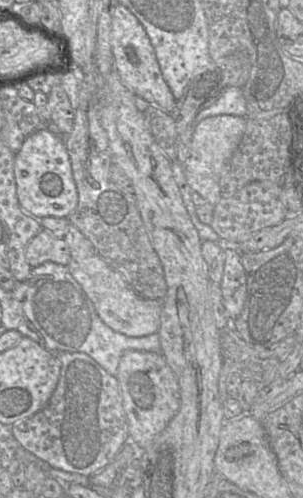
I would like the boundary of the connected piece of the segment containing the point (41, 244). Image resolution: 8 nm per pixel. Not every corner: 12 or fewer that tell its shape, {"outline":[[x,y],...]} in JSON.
{"outline":[[47,230],[29,241],[32,267],[45,262],[67,266],[66,242]]}

